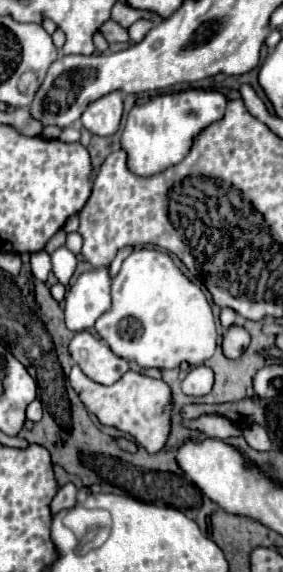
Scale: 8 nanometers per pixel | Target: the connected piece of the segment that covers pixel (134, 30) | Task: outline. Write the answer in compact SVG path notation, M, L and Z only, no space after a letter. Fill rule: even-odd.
M137 20L135 24L131 24L129 26L129 38L131 38L131 42L139 42L151 28L153 28L151 20Z

